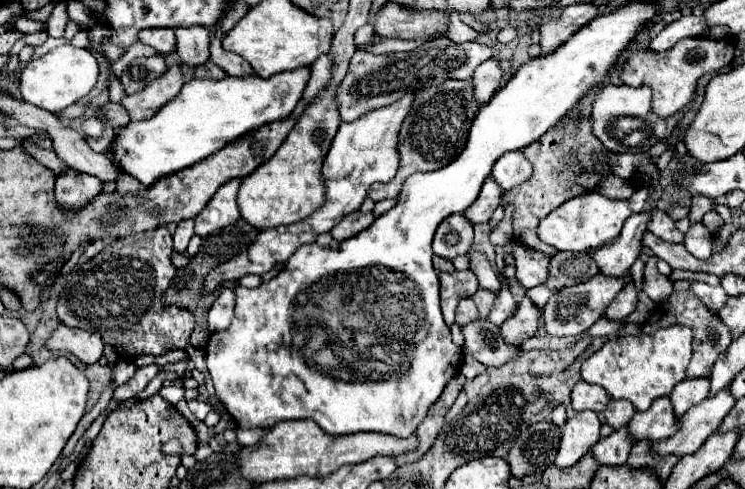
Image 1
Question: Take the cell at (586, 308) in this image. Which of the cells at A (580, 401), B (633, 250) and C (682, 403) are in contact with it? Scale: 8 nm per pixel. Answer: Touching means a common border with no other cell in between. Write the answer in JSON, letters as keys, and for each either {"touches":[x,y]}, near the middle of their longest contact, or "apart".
{"A":"apart","B":{"touches":[612,277]},"C":"apart"}

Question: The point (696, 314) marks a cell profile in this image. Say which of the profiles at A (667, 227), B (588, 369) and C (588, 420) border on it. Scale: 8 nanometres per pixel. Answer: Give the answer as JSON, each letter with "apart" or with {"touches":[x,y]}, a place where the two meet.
{"A":"apart","B":{"touches":[691,343]},"C":"apart"}

